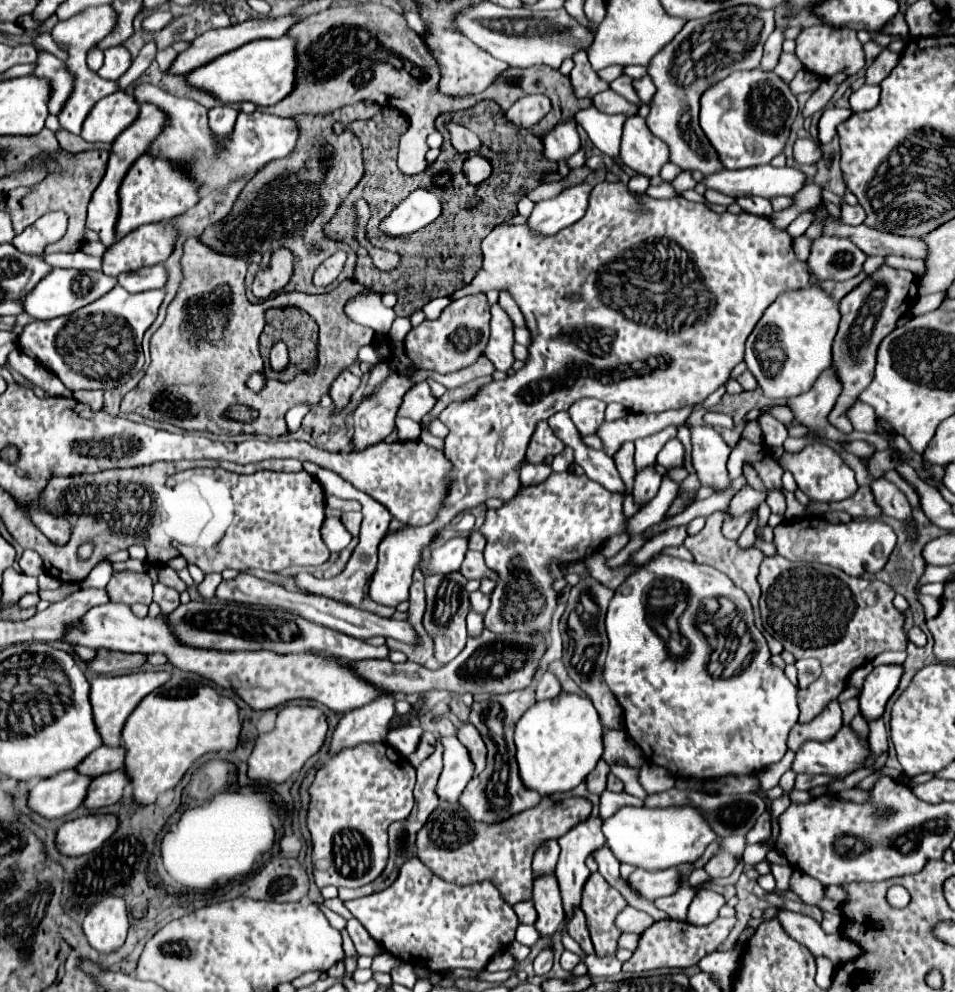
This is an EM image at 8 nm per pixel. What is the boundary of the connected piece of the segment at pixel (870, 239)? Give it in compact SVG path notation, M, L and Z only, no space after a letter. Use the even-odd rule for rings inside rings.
M822 205L816 207L818 219L826 219L824 235L840 235L850 239L856 247L860 247L866 255L902 255L902 257L914 257L914 259L926 259L928 257L928 245L914 237L898 237L894 233L882 233L876 229L870 229L866 225L848 227L842 221L834 221Z

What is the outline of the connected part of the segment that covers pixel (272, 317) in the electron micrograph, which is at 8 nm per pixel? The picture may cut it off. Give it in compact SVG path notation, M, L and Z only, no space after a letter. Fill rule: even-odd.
M284 307L284 309L270 309L270 311L266 311L266 327L272 327L272 321L274 321L274 323L280 323L280 321L282 321L280 325L284 325L284 329L282 329L278 335L280 335L280 341L284 341L286 347L288 347L288 351L290 351L289 363L293 362L293 366L286 368L285 372L287 372L287 377L284 378L282 377L282 373L276 373L276 371L270 367L270 349L274 347L276 337L266 335L266 329L264 329L264 333L262 333L262 337L260 337L260 353L262 353L262 359L264 359L266 375L268 375L270 379L286 382L292 380L299 371L314 371L317 365L316 339L318 339L319 328L312 317L310 317L304 309L298 309L298 307ZM268 321L270 321L270 325L268 325ZM294 341L296 341L296 351L294 351Z

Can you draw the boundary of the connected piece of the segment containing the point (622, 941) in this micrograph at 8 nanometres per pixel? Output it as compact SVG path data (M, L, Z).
M624 933L618 940L618 948L634 951L638 946L640 935L634 933Z

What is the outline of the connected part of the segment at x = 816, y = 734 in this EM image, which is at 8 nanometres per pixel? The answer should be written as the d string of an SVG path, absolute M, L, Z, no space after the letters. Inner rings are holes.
M834 699L810 723L796 723L794 725L794 729L790 731L790 737L788 737L788 749L796 753L800 749L800 745L808 739L826 741L826 739L834 737L834 733L840 727L842 727L842 709L840 709L840 703Z

